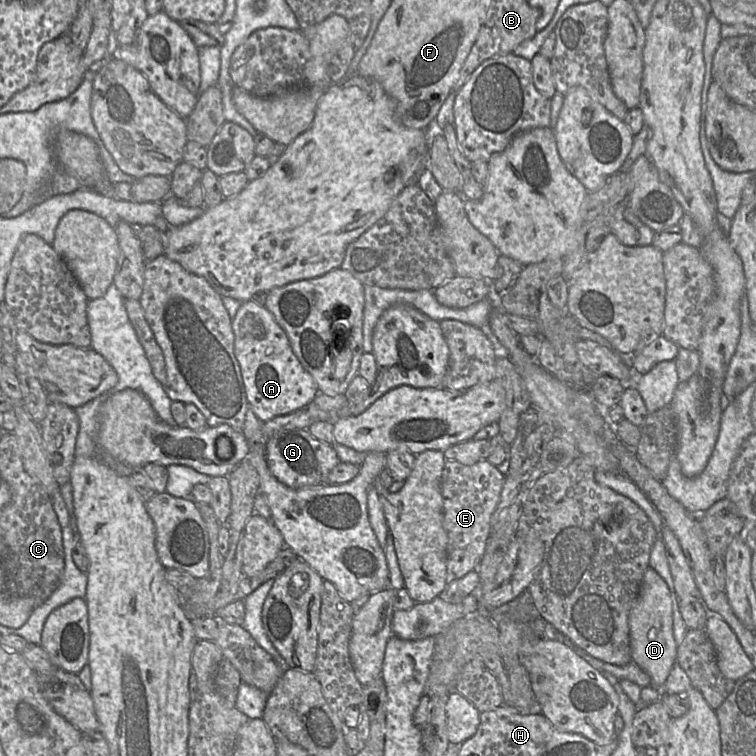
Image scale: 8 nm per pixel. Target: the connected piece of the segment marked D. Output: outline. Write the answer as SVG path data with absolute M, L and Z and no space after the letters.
M649 566L644 571L637 599L629 614L629 628L632 661L650 676L650 686L662 688L676 663L678 644L673 634L673 607L669 587Z

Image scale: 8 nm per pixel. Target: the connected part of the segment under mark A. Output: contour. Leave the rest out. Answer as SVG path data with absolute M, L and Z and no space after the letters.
M242 302L231 321L234 354L239 363L249 408L263 423L309 405L319 393L313 377L292 351L285 331L264 305Z

